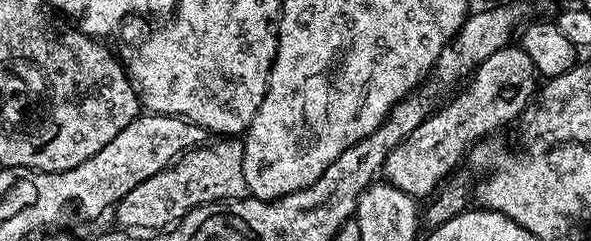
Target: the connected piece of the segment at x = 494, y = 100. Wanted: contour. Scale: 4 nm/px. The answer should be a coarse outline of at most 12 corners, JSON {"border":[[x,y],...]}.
{"border":[[494,51],[398,143],[400,189],[431,198],[472,145],[519,118],[536,65]]}

